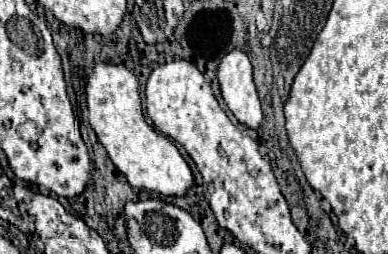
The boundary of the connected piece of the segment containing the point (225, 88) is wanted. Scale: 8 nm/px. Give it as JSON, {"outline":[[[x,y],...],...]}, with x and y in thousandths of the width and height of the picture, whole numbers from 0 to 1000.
{"outline":[[[606,193],[575,217],[559,264],[559,311],[575,398],[585,406],[590,437],[611,461],[616,484],[662,508],[678,453],[662,350],[647,303],[647,248],[637,209]]]}

